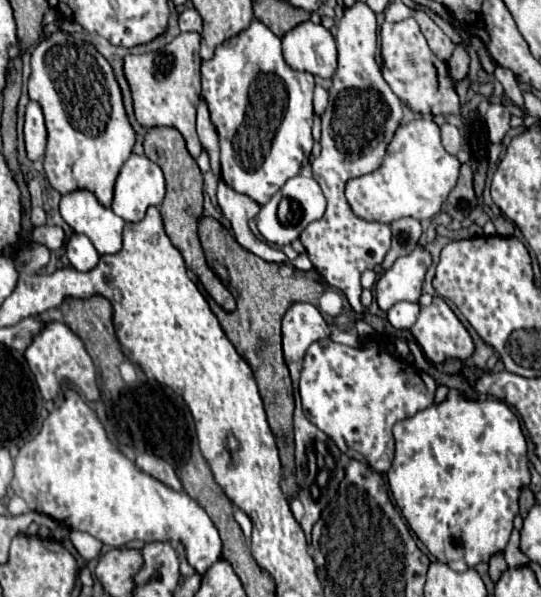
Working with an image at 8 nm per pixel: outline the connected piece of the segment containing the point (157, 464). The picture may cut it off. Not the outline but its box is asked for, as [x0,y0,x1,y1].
[135,453,183,491]

